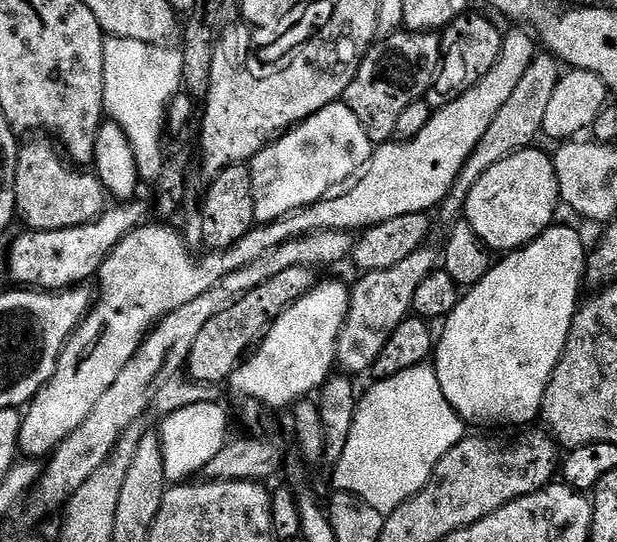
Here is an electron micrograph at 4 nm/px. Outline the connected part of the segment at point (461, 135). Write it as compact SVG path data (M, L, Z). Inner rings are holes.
M526 28L514 29L518 30L512 31L511 34L507 33L503 37L502 51L496 60L496 64L492 64L488 76L484 76L479 82L472 84L472 88L468 88L468 92L464 92L456 100L437 107L431 113L428 124L424 124L424 128L420 128L416 137L381 143L371 153L368 165L361 171L360 177L353 183L355 186L351 190L343 189L338 192L343 192L343 194L335 193L333 196L327 196L321 202L313 202L312 205L304 207L303 210L296 210L293 214L285 214L283 218L278 218L274 222L255 225L254 229L248 232L248 236L244 236L242 240L232 244L232 248L206 252L201 256L186 246L186 239L177 229L174 231L170 227L173 225L170 224L158 224L162 226L143 224L137 226L128 236L124 236L124 240L120 240L120 244L116 244L116 248L99 268L96 283L98 282L102 291L97 291L96 301L90 307L90 313L74 329L73 336L66 341L66 347L62 350L56 372L50 377L48 384L40 388L40 392L33 402L25 407L22 414L20 436L18 437L21 453L26 456L38 456L34 454L52 455L59 444L66 437L72 435L72 432L79 428L80 424L91 415L92 408L96 407L100 401L100 396L115 383L121 370L132 360L132 356L136 356L140 344L146 339L146 335L157 326L161 318L168 316L168 312L176 312L176 308L181 308L183 304L189 304L190 301L196 300L196 296L204 296L204 292L208 292L208 288L220 284L220 280L224 280L224 276L244 268L252 260L264 256L264 252L268 252L288 240L298 238L301 234L311 234L317 230L358 232L363 228L377 226L380 222L392 220L396 216L424 214L433 211L433 206L434 209L441 207L442 201L446 199L452 184L456 180L456 176L460 176L460 170L464 168L464 164L472 156L474 149L480 144L480 140L484 140L484 132L488 132L492 120L496 120L496 112L500 112L500 108L504 108L506 101L512 97L512 91L518 87L520 80L524 77L524 71L528 69L528 64L532 64L536 53L536 42L531 31Z

